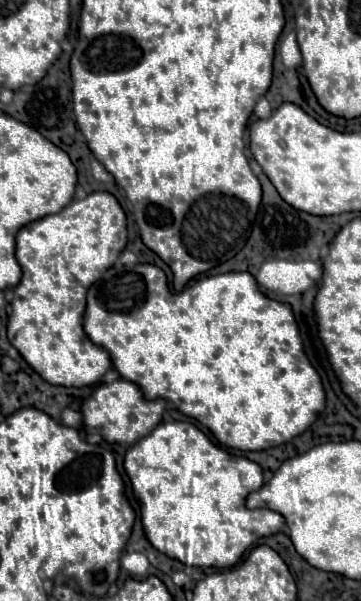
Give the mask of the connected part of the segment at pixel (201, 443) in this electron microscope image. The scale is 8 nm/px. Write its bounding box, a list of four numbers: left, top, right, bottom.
[125,421,287,569]

